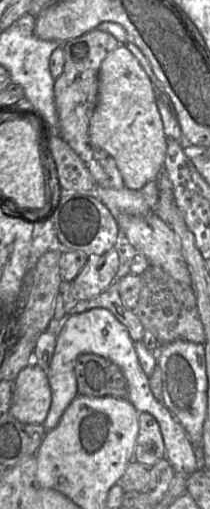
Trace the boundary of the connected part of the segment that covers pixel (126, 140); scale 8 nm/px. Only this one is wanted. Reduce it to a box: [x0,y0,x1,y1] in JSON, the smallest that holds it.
[89,44,167,190]

